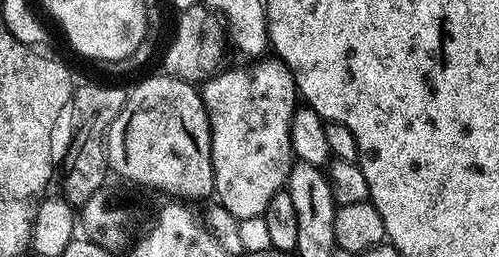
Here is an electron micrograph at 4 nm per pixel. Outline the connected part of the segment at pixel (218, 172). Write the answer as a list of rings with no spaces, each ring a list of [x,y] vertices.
[[[276,56],[254,62],[247,70],[222,69],[201,90],[211,132],[213,194],[239,220],[262,217],[271,200],[286,189],[295,165],[291,128],[299,95],[293,74]]]

